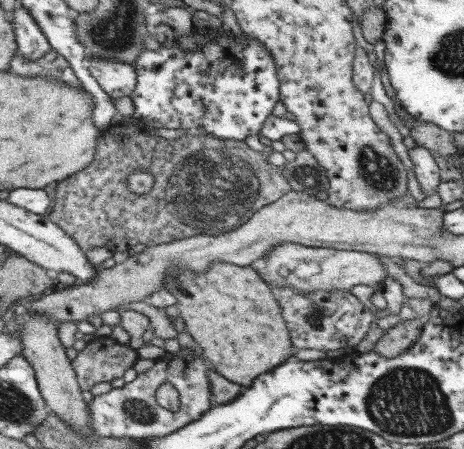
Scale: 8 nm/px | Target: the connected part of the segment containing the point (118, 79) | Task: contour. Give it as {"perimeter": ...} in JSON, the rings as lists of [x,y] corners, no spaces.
{"perimeter":[[[88,56],[86,62],[89,71],[113,100],[133,96],[138,86],[138,70],[132,63],[110,61],[99,56]]]}

